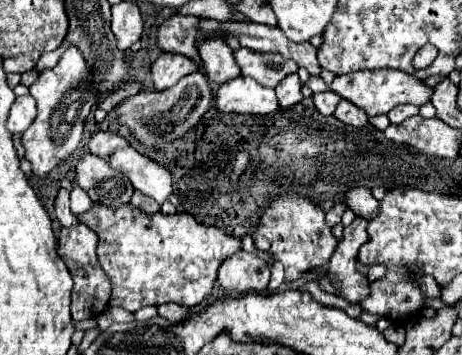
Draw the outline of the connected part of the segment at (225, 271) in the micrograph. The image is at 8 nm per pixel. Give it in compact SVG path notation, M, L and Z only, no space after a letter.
M245 250L223 260L217 272L217 282L231 292L263 292L269 284L269 264Z

